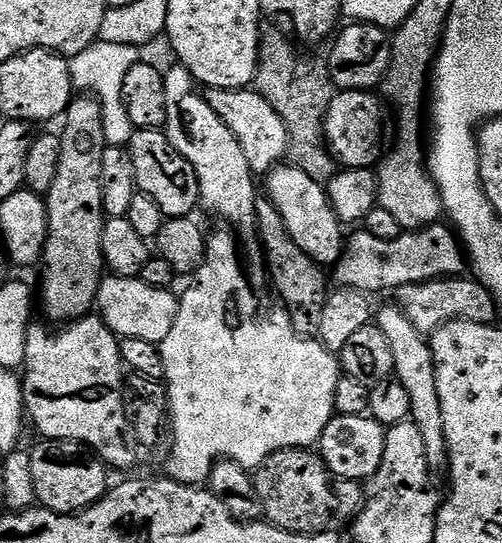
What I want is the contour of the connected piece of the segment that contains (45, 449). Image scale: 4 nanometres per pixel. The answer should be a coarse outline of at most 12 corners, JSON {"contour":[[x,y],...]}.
{"contour":[[77,441],[30,450],[35,500],[80,513],[107,495],[109,469]]}

